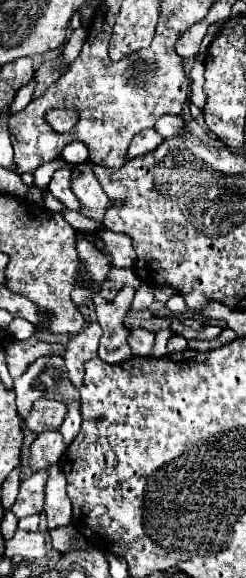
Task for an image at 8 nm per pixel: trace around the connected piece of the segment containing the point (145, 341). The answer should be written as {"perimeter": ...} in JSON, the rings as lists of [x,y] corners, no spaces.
{"perimeter":[[[134,328],[128,338],[128,344],[134,356],[150,356],[152,346],[154,346],[154,332],[148,332],[144,328]]]}

